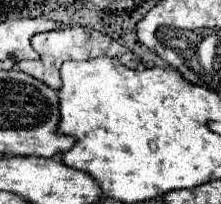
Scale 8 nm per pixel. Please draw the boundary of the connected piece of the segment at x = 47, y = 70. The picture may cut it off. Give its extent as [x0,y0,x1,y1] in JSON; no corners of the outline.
[18,25,140,91]

